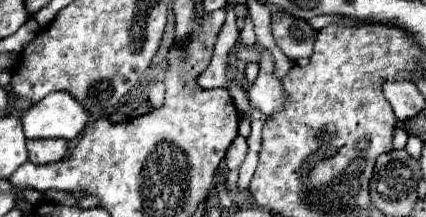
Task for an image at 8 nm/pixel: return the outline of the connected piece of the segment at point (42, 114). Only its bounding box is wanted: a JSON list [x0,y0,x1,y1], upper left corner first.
[22,93,88,139]

